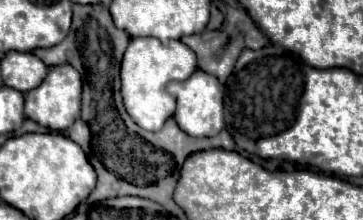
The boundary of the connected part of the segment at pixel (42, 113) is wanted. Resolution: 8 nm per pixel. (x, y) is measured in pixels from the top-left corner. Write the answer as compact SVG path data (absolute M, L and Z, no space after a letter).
M70 64L52 66L48 76L42 80L42 84L24 94L24 114L30 120L34 120L34 122L38 122L50 130L62 130L64 132L80 116L81 96L82 80L78 70Z

